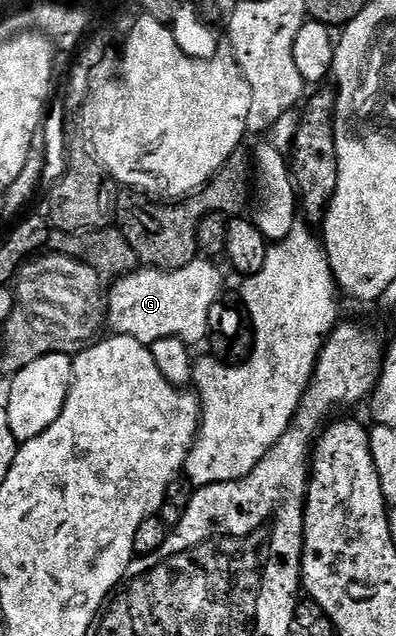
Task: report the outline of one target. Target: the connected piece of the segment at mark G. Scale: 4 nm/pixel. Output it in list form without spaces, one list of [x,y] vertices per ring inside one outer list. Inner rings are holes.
[[[199,257],[175,271],[137,269],[118,278],[110,287],[106,311],[109,330],[147,345],[164,337],[183,339],[191,345],[197,345],[201,339],[203,342],[210,329],[208,313],[224,291],[222,275],[214,266],[211,260]]]

